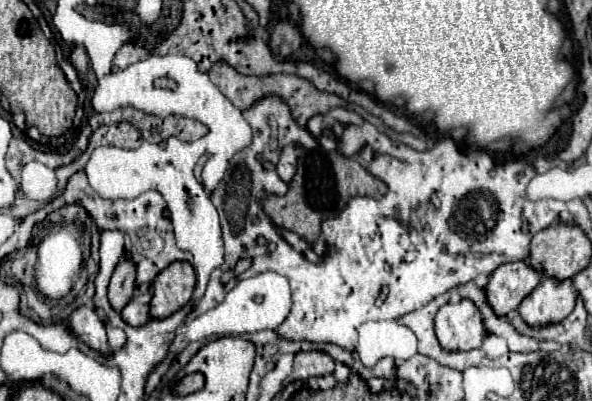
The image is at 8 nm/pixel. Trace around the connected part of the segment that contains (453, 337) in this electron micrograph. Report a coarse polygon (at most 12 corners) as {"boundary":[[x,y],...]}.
{"boundary":[[461,299],[435,315],[443,351],[481,347],[479,309]]}

